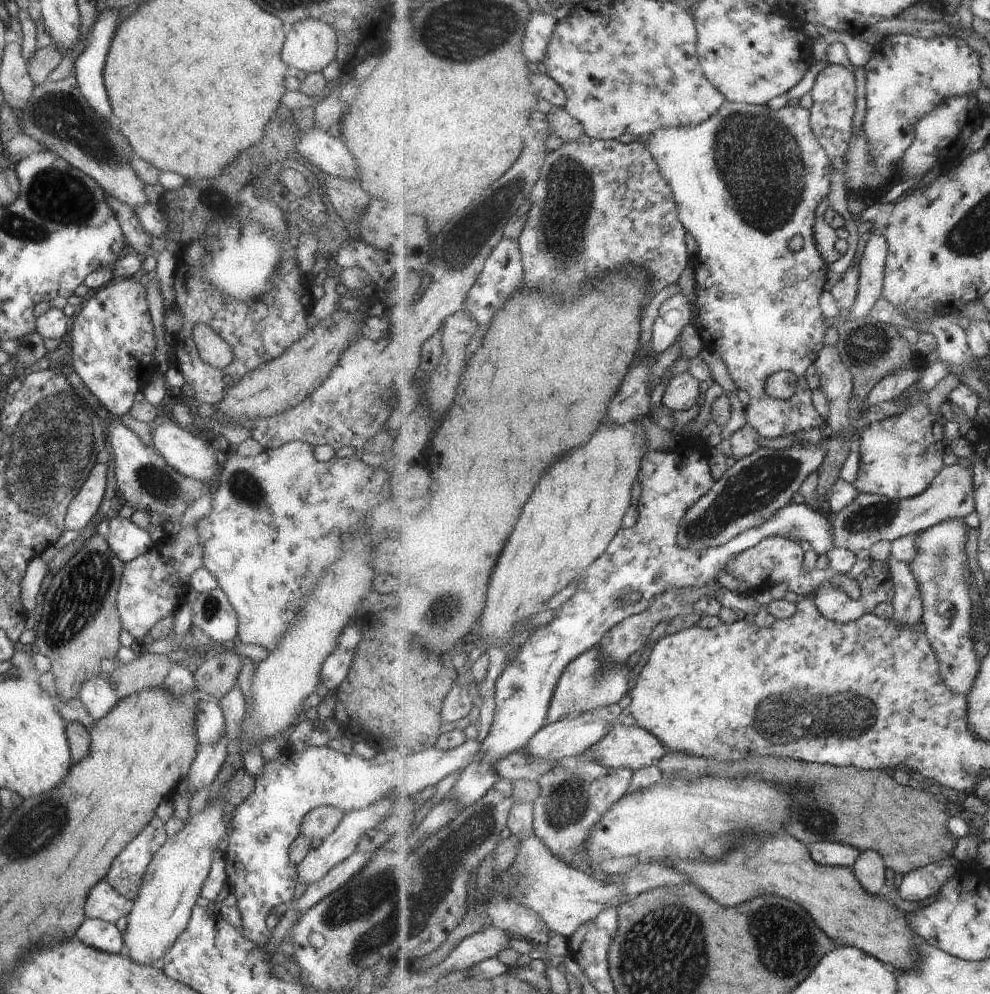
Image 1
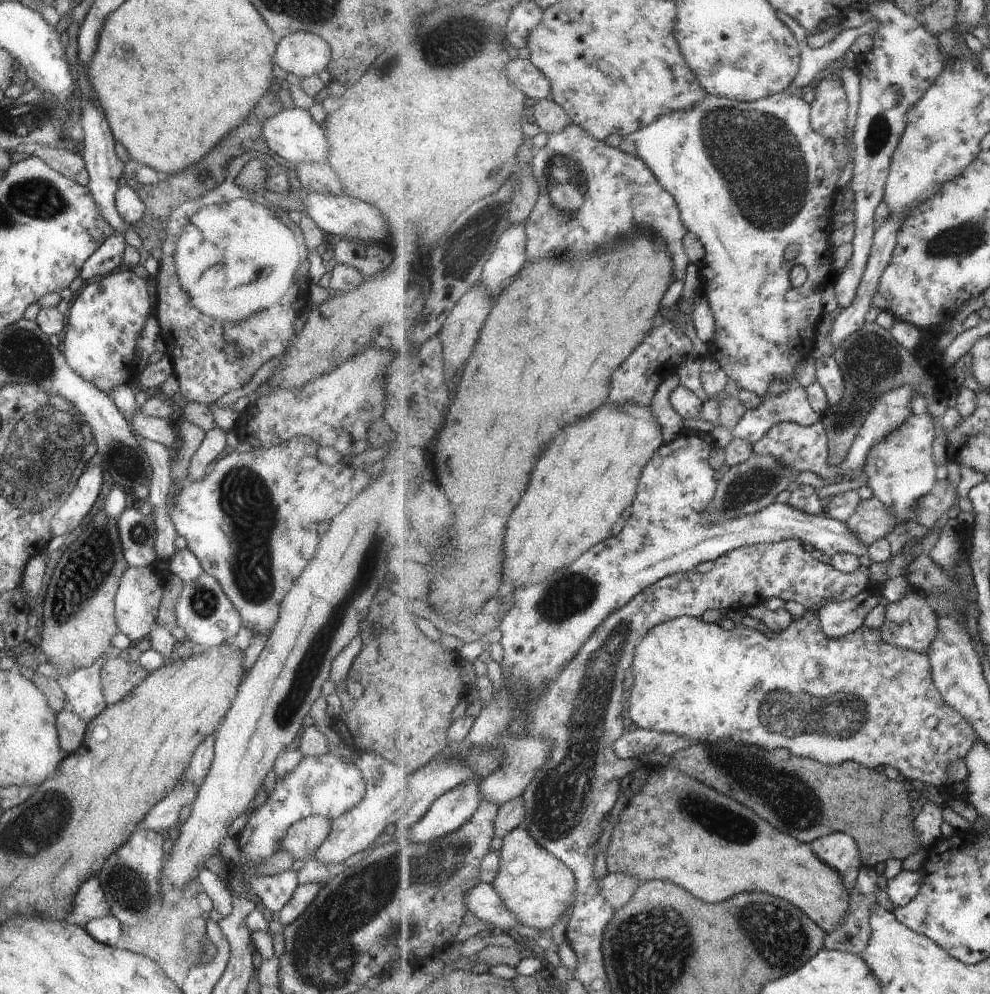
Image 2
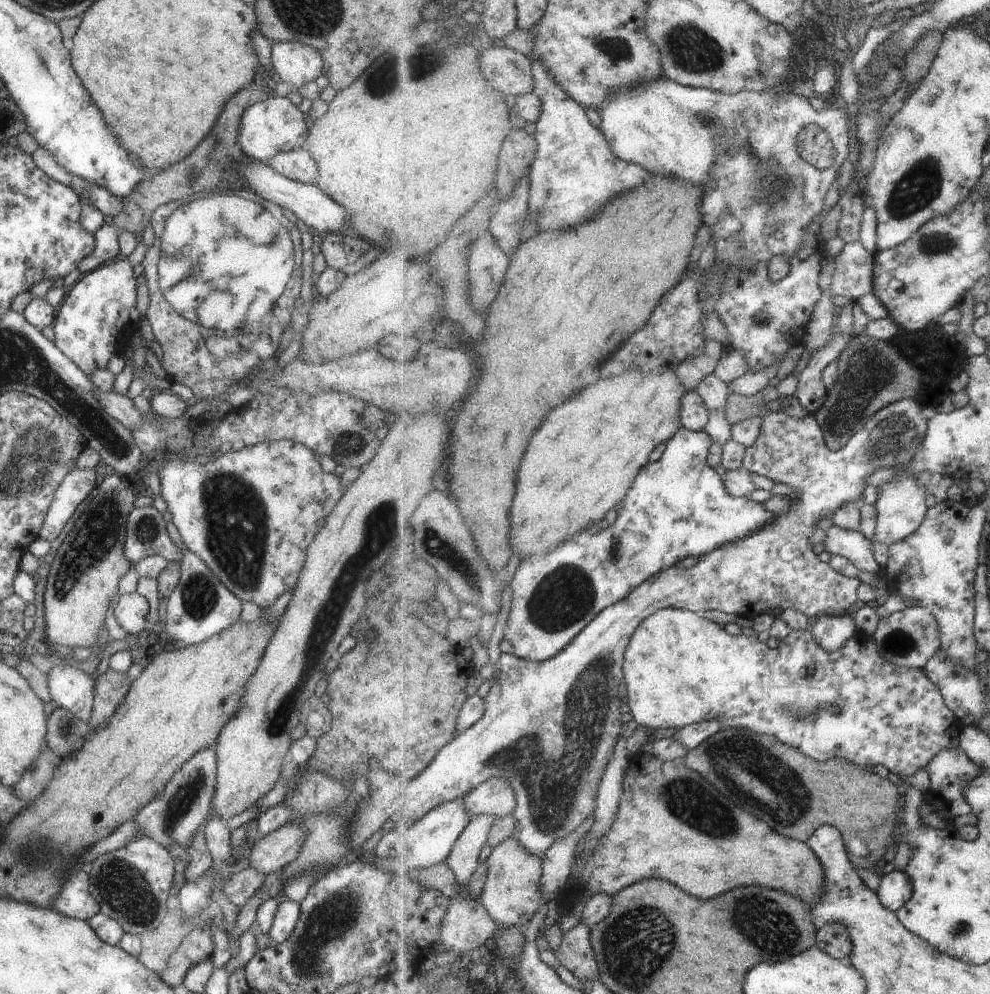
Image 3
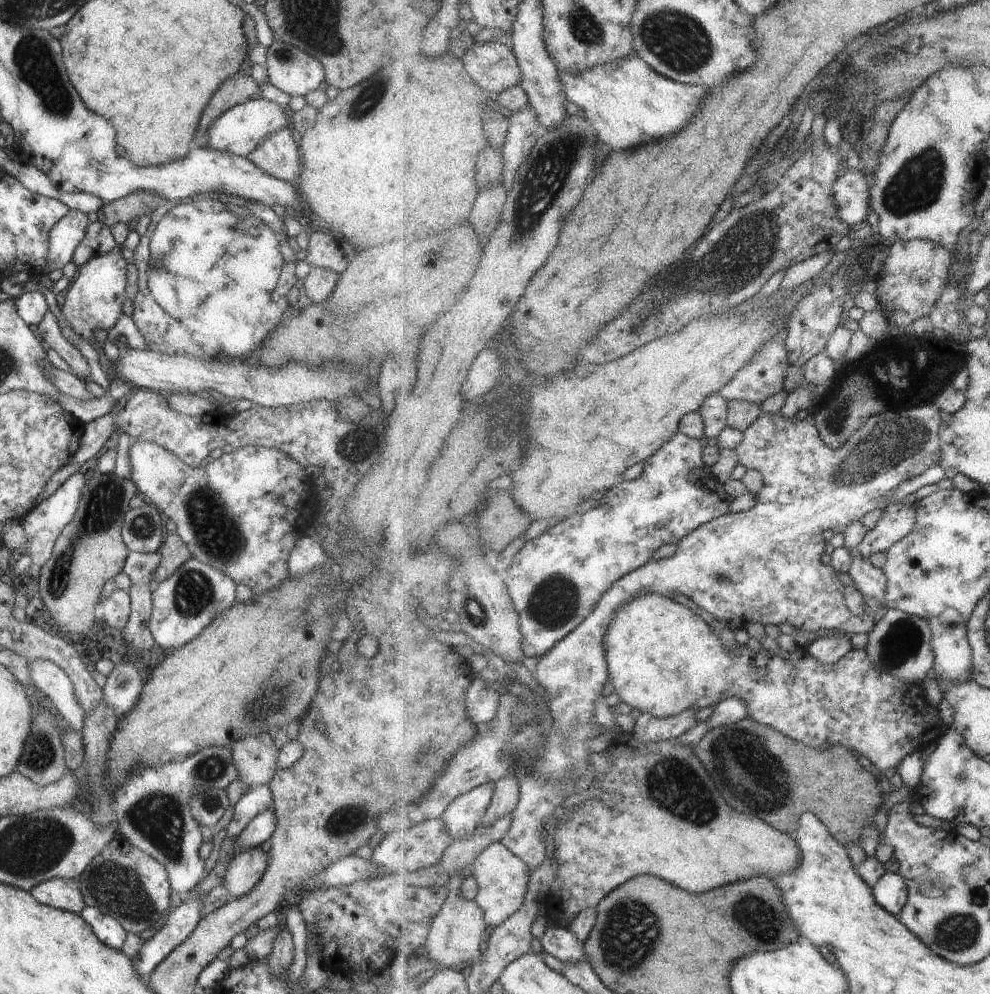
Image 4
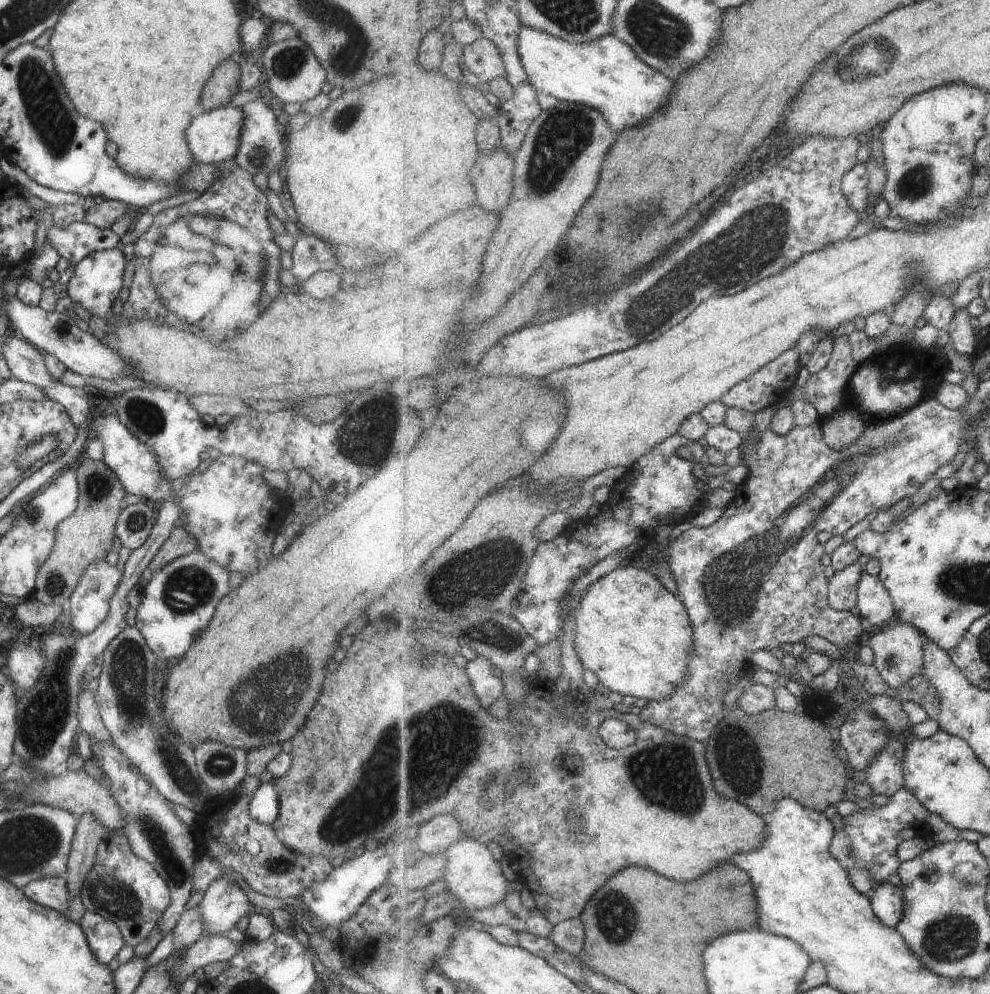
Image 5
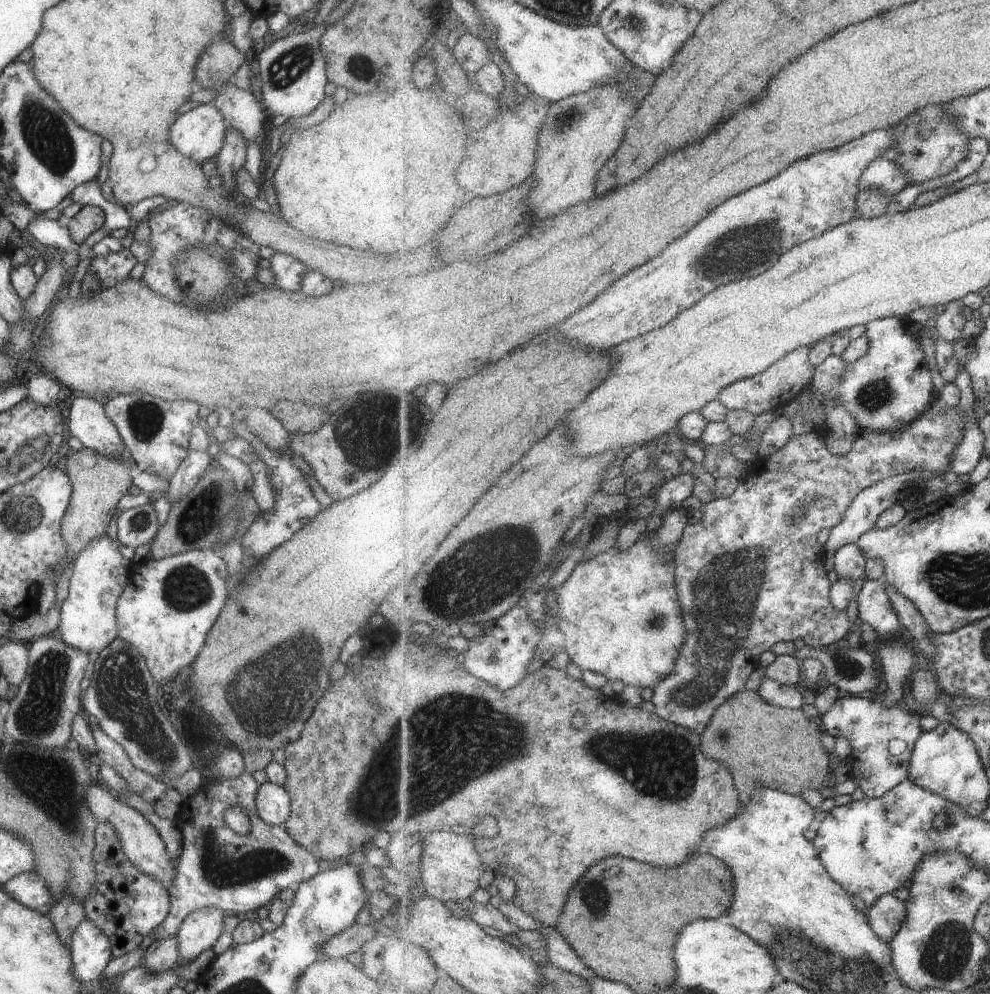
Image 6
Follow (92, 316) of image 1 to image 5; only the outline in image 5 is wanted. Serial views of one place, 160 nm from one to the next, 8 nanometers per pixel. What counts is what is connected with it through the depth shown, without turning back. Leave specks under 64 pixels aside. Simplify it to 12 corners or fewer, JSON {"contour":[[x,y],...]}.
{"contour":[[122,246],[93,251],[73,265],[67,296],[93,316],[117,305]]}

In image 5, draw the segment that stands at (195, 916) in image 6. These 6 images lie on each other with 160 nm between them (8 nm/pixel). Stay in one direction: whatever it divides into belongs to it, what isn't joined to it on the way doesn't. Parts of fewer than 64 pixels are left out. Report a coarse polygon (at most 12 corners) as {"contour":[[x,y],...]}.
{"contour":[[228,878],[212,880],[200,903],[203,934],[221,935],[253,911]]}

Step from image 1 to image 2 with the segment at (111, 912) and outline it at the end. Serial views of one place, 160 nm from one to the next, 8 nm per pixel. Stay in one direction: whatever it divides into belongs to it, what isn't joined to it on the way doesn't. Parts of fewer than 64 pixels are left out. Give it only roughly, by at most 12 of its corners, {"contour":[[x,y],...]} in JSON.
{"contour":[[85,880],[65,922],[83,927],[110,915],[101,886]]}

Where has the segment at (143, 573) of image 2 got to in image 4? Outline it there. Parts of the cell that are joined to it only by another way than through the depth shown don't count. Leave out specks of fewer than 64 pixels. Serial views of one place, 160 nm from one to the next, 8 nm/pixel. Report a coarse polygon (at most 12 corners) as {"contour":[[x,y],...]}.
{"contour":[[126,590],[98,599],[97,618],[120,631],[130,613]]}

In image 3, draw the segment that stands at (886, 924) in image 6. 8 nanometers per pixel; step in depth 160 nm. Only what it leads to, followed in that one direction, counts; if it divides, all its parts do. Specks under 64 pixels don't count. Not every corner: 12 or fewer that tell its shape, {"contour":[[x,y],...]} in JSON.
{"contour":[[904,871],[881,877],[880,901],[896,913],[912,899],[912,878]]}

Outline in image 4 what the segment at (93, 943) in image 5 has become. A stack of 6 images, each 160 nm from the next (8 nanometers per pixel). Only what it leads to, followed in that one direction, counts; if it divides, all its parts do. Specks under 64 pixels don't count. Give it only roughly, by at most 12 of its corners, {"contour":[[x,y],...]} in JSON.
{"contour":[[90,906],[78,915],[105,946],[121,948],[126,932]]}

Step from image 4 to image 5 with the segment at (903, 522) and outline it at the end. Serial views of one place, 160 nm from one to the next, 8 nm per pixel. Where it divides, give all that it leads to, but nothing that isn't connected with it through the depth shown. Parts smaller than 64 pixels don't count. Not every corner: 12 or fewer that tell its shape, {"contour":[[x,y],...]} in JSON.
{"contour":[[859,563],[836,571],[828,599],[838,611],[857,612]]}

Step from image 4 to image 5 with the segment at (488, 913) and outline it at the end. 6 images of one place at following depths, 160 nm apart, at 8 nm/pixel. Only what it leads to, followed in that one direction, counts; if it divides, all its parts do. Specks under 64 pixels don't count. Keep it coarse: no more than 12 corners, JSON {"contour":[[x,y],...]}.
{"contour":[[485,843],[448,847],[447,889],[467,908],[507,898],[500,862]]}

